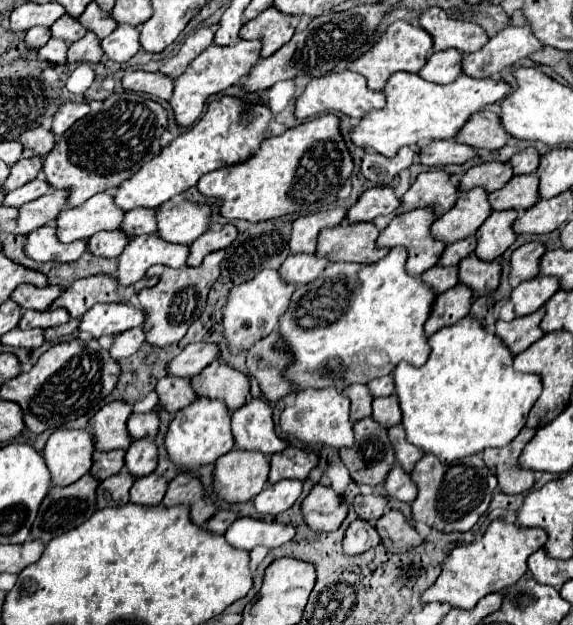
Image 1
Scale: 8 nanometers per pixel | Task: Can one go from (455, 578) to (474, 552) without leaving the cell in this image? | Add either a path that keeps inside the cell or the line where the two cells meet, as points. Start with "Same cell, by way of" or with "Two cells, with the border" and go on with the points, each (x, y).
Same cell, by way of (463, 564)

